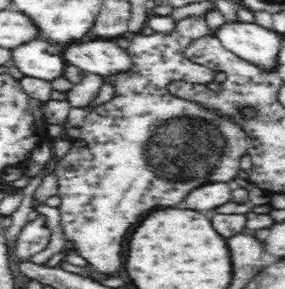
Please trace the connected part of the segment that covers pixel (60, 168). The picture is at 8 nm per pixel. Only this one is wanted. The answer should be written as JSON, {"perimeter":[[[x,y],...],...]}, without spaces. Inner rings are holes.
{"perimeter":[[[188,16],[176,22],[174,33],[164,35],[135,34],[127,50],[134,65],[130,72],[108,78],[114,87],[113,97],[98,106],[84,118],[81,135],[72,141],[69,152],[51,161],[52,176],[58,184],[61,224],[66,239],[75,244],[75,250],[89,265],[100,273],[114,273],[124,261],[124,239],[132,229],[156,207],[176,207],[190,191],[206,187],[206,183],[230,183],[240,173],[240,159],[247,154],[251,144],[243,127],[231,115],[226,115],[205,103],[184,99],[168,91],[169,83],[188,82],[206,86],[214,81],[215,71],[194,63],[186,57],[186,48],[197,39],[214,35],[205,18]]]}

